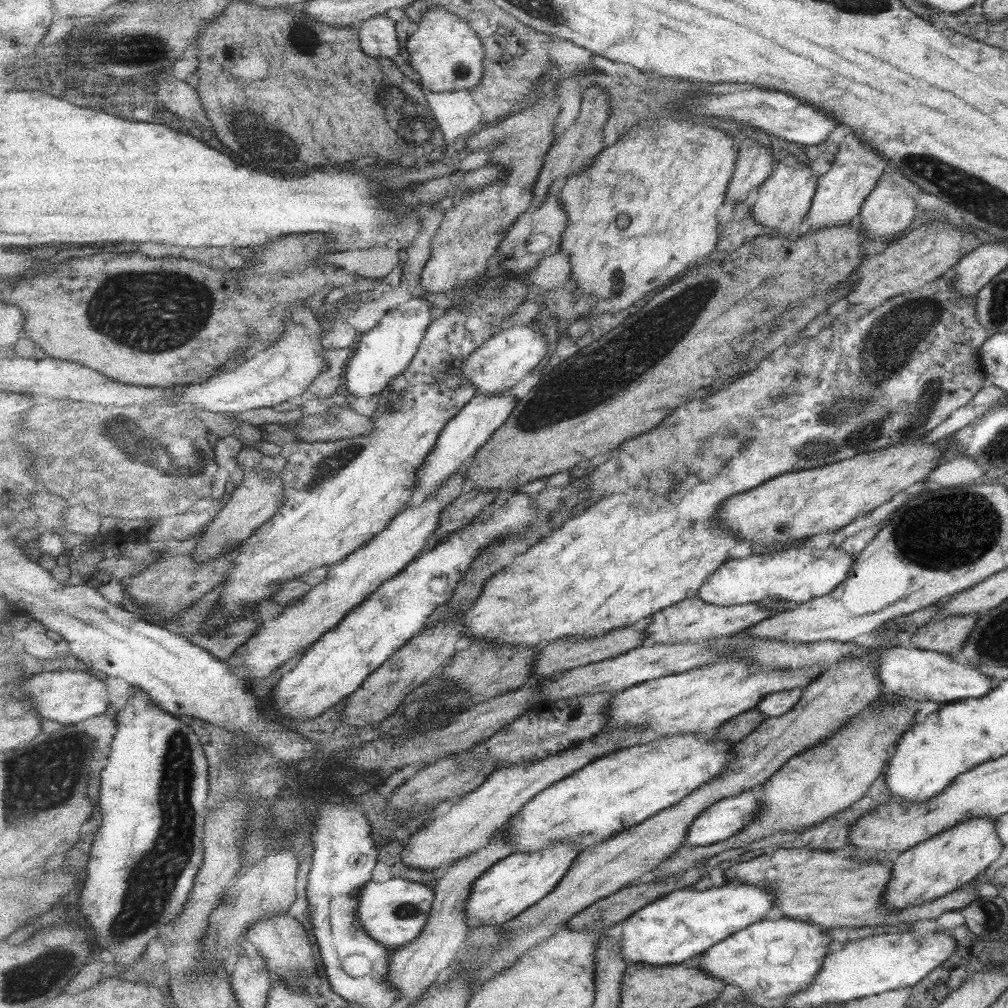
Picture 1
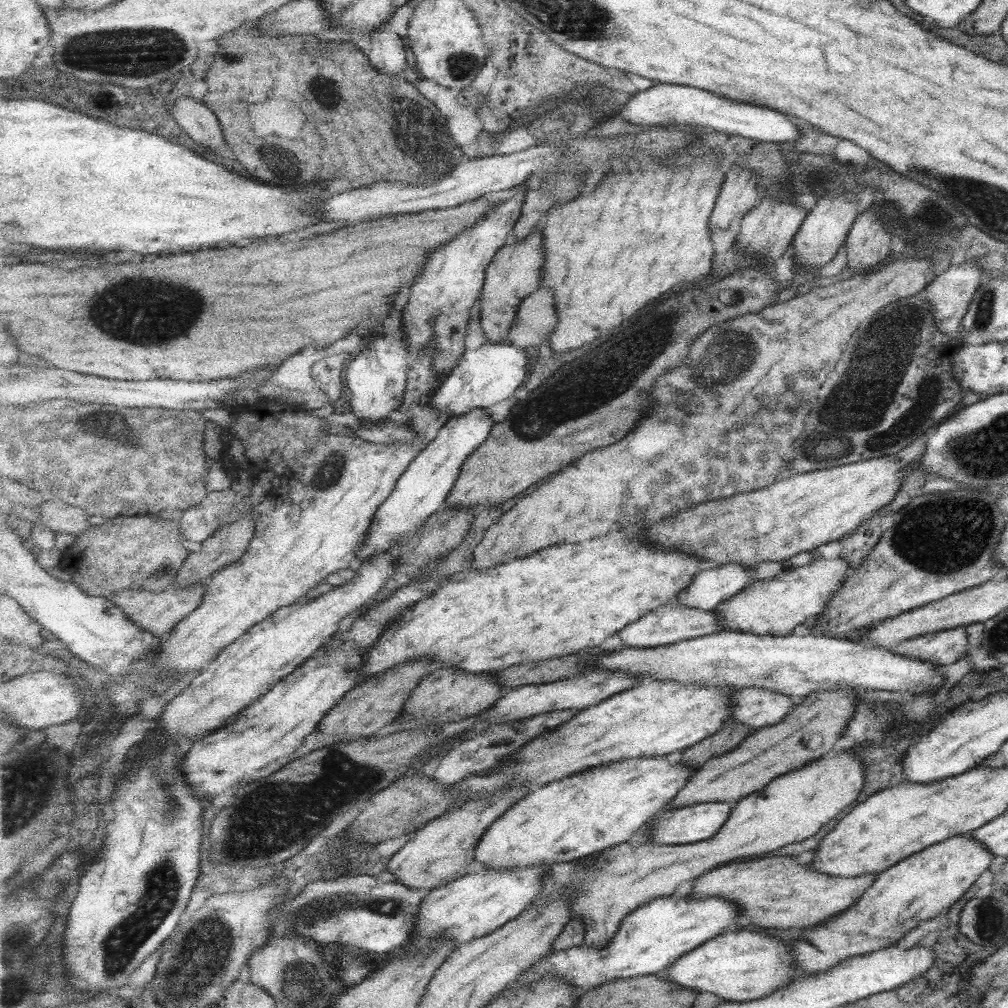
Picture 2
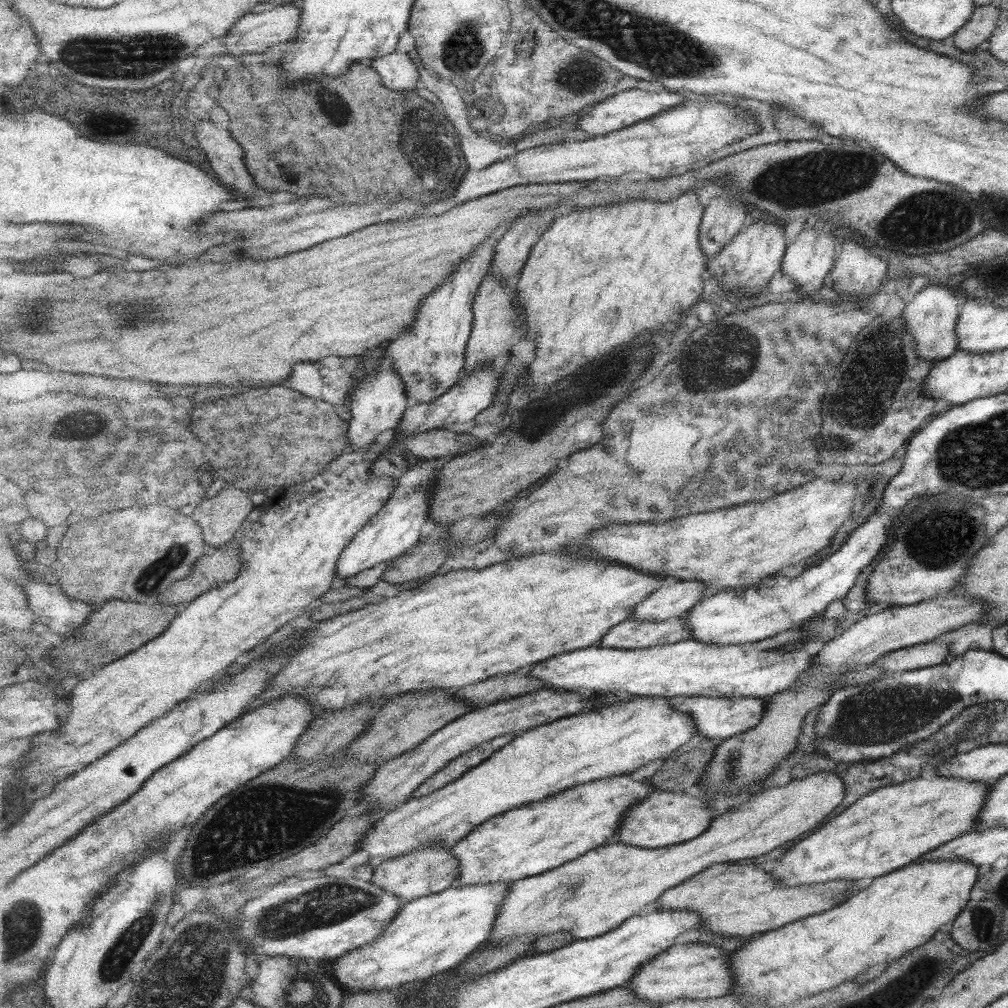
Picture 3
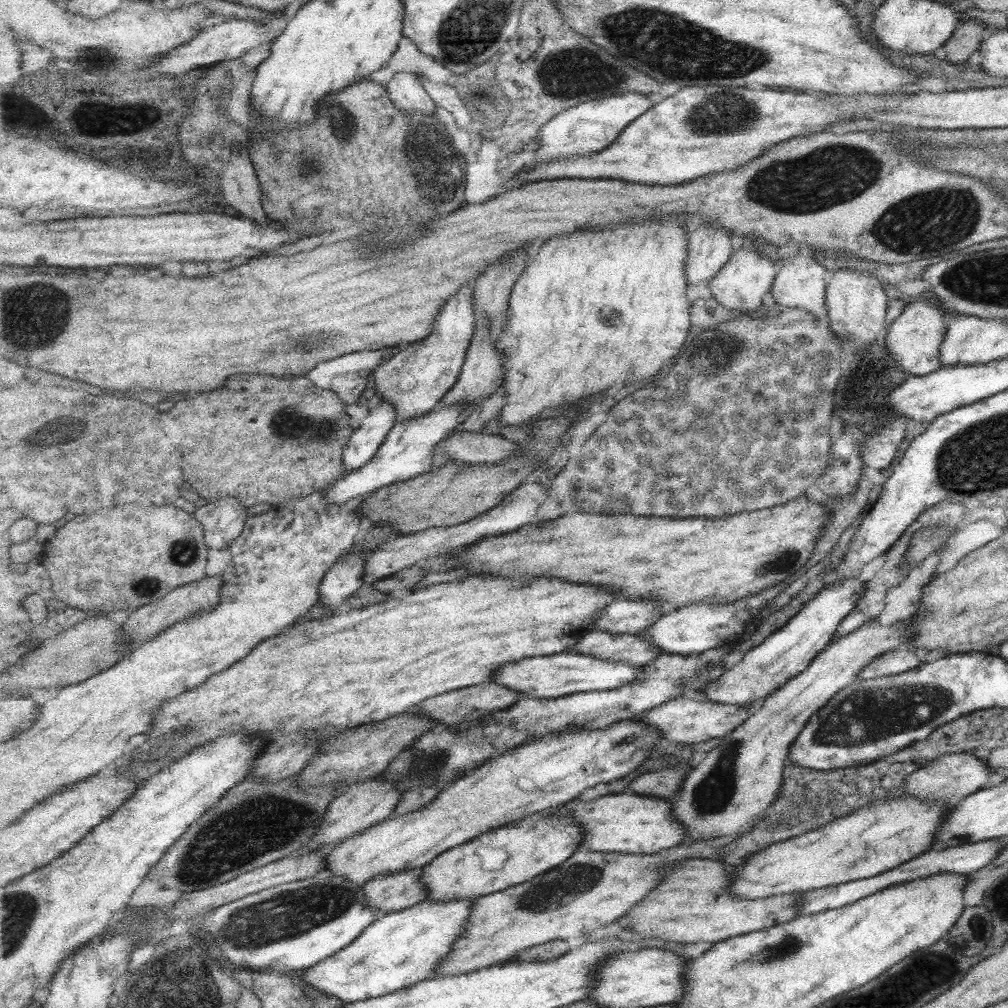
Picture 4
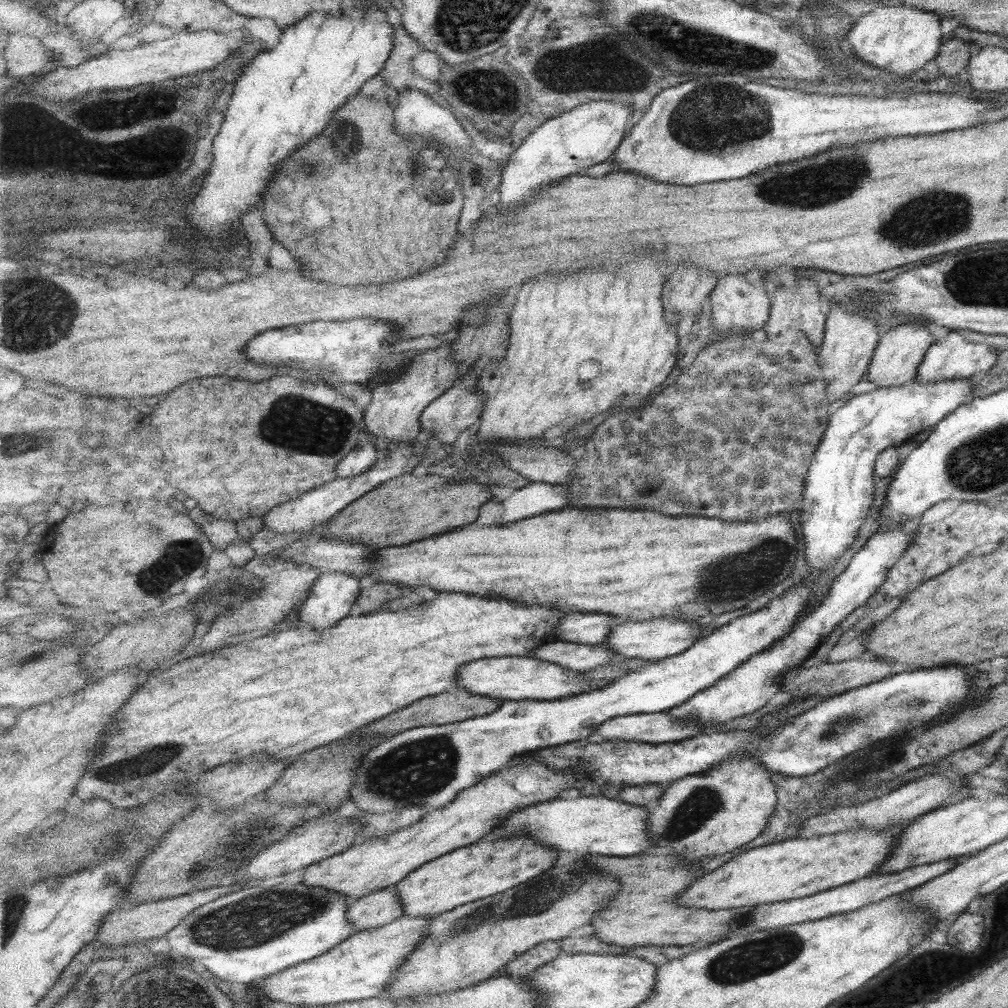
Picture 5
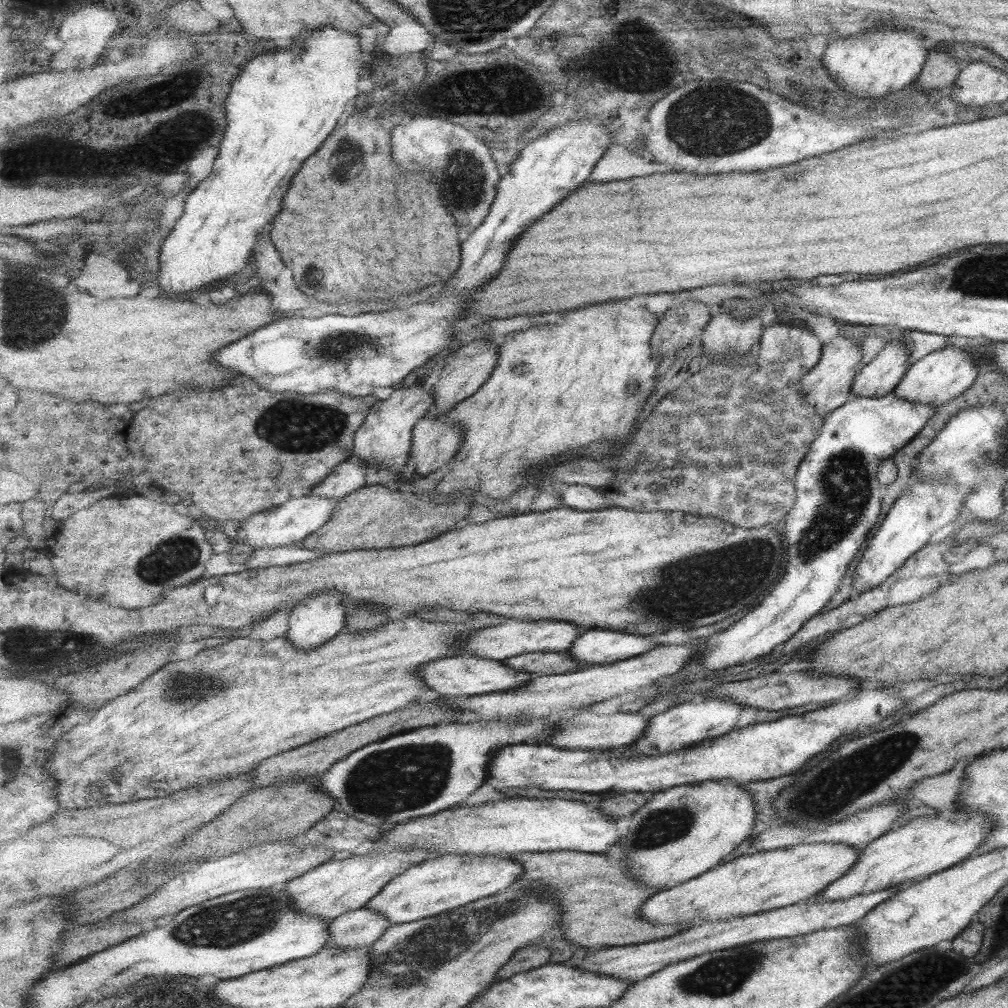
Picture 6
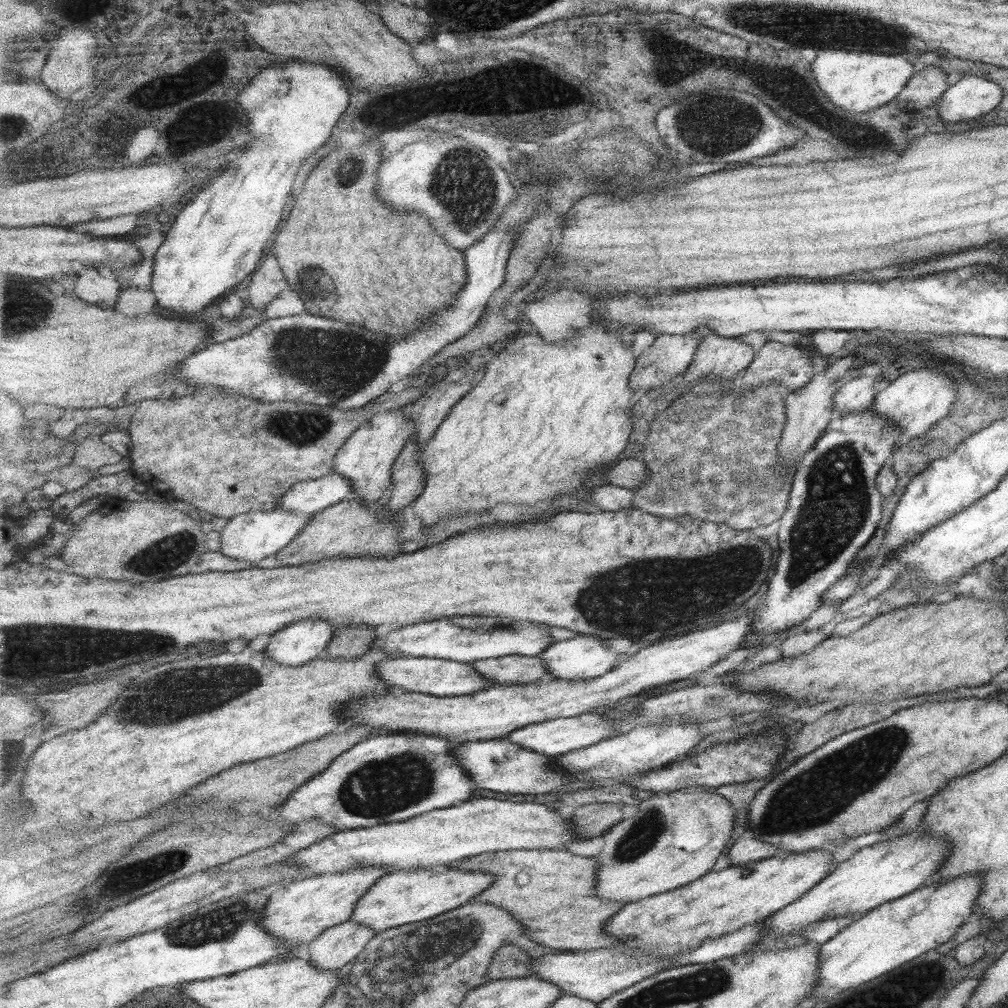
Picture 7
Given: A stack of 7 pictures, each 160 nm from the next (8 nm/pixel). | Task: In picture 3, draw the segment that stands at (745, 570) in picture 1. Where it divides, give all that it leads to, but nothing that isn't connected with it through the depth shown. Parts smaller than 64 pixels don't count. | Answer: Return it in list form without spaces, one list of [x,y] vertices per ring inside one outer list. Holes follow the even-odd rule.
[[[671,580],[667,586],[655,590],[655,594],[633,610],[633,619],[655,623],[679,618],[688,614],[707,592],[707,585],[697,581]]]

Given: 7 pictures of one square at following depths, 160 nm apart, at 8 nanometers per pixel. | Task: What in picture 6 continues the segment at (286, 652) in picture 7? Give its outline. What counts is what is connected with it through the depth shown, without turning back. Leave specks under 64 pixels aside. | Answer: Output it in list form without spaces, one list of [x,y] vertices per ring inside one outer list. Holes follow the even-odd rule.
[[[337,589],[319,591],[313,597],[301,600],[292,610],[288,622],[287,637],[298,648],[304,650],[315,650],[325,644],[329,638],[333,638],[345,629],[347,620],[346,605],[349,599],[341,595]]]

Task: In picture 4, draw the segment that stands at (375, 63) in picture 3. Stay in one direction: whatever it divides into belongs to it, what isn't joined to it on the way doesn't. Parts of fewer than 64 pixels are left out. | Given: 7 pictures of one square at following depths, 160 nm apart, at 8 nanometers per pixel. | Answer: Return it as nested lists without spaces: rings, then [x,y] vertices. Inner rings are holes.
[[[399,72],[386,87],[390,93],[391,101],[395,107],[407,113],[419,112],[427,115],[435,115],[436,103],[423,88],[420,76],[409,72]]]

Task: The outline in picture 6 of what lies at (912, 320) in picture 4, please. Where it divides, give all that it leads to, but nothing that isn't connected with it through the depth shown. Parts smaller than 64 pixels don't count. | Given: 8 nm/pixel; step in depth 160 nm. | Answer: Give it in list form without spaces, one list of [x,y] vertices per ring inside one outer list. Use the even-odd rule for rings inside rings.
[[[905,336],[887,342],[872,361],[855,374],[850,386],[851,397],[879,397],[891,393],[907,370],[905,362],[909,352]]]

